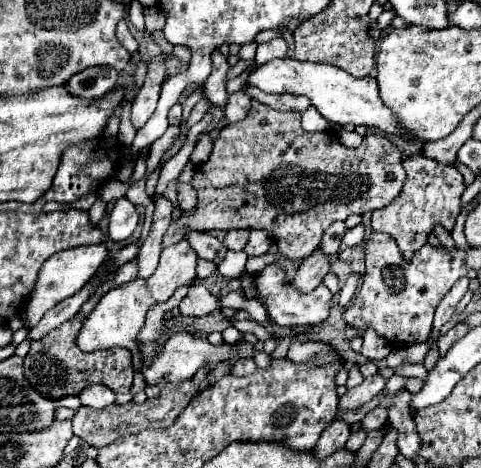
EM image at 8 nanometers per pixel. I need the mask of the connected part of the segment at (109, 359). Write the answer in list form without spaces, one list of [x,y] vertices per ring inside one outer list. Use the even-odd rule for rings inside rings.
[[[74,316],[63,327],[53,329],[47,337],[31,341],[31,349],[23,363],[23,373],[29,385],[53,401],[59,401],[69,395],[79,395],[91,383],[101,383],[115,393],[129,393],[133,383],[131,353],[127,349],[107,349],[85,353],[75,345],[75,334],[79,333],[85,319]]]

